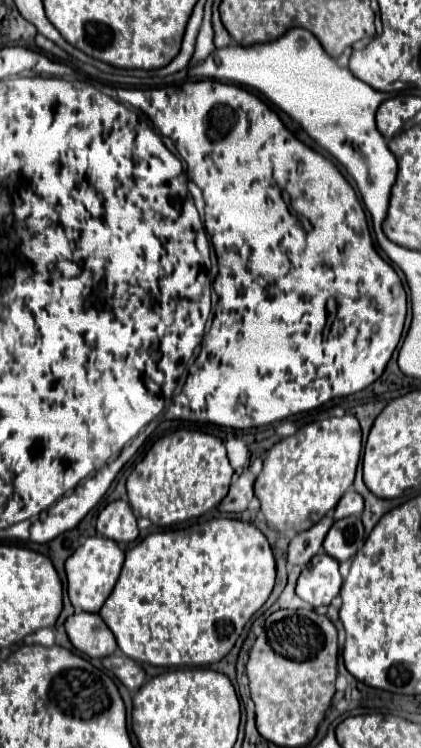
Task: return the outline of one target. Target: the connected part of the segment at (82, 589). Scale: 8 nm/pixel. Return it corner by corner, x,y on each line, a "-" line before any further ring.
88,537
84,545
80,545
64,563
66,579
68,579
68,597
72,607
76,611
98,613
116,585
122,563
124,563
124,551
120,549
118,543
106,537

